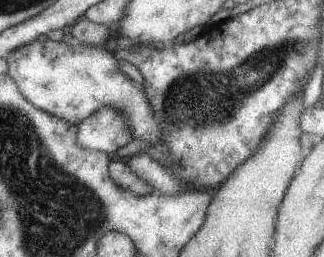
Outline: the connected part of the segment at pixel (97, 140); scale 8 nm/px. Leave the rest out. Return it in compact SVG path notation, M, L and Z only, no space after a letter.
M103 106L77 123L77 144L81 148L105 152L110 157L133 140L125 116Z

